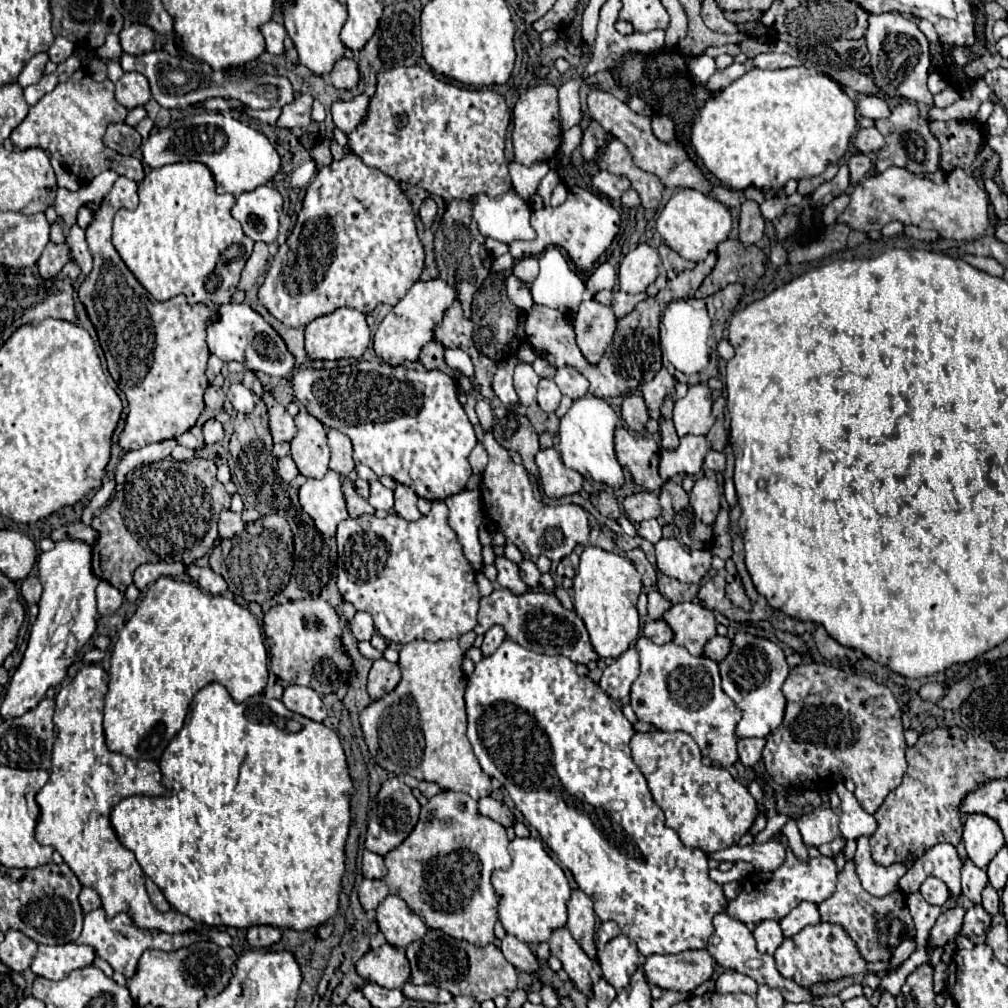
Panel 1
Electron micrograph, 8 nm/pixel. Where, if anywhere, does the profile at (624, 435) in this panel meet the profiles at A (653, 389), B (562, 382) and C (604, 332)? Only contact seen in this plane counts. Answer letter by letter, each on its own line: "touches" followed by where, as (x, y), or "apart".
A: apart
B: apart
C: apart

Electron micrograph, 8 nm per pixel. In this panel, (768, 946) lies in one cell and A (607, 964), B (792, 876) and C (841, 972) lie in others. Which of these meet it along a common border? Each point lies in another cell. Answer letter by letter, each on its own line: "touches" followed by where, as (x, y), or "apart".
A: apart
B: touches (765, 919)
C: touches (778, 945)

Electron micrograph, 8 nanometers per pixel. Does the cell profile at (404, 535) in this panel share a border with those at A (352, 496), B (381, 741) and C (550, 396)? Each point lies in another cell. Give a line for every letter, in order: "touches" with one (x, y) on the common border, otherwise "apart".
A: touches (361, 515)
B: touches (428, 641)
C: apart

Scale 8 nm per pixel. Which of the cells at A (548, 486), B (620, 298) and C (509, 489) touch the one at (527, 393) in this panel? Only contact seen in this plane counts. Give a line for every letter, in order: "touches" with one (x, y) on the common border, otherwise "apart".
A: apart
B: apart
C: apart

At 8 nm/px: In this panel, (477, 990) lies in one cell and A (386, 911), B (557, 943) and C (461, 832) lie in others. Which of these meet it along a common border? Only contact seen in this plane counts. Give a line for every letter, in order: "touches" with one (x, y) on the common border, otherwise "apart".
A: touches (417, 939)
B: apart
C: touches (459, 939)

